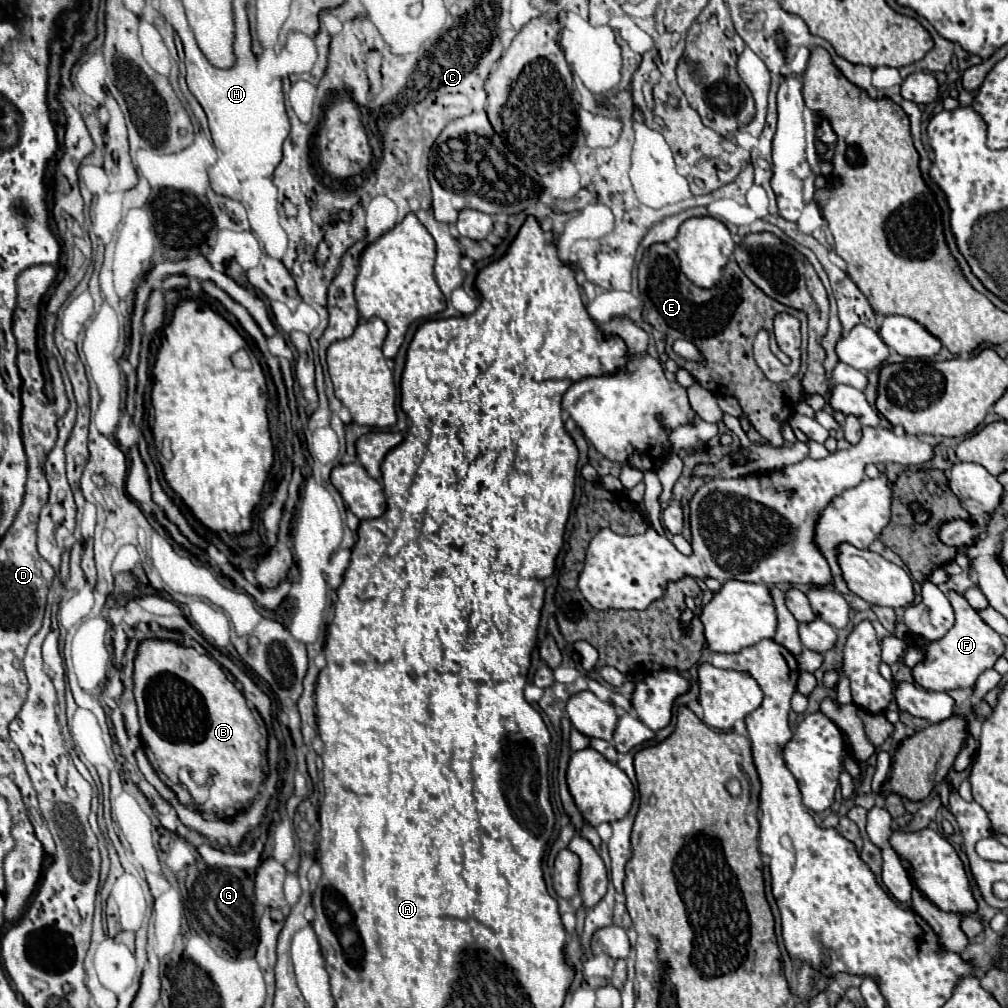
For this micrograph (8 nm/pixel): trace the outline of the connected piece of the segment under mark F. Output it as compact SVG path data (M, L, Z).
M949 592L947 596L955 610L955 626L941 640L923 644L927 656L923 662L919 662L913 668L913 678L919 686L927 690L941 690L941 692L953 688L971 688L979 678L979 674L985 672L987 668L993 668L997 658L1005 652L1001 636L981 620L977 610L973 610L961 594Z

